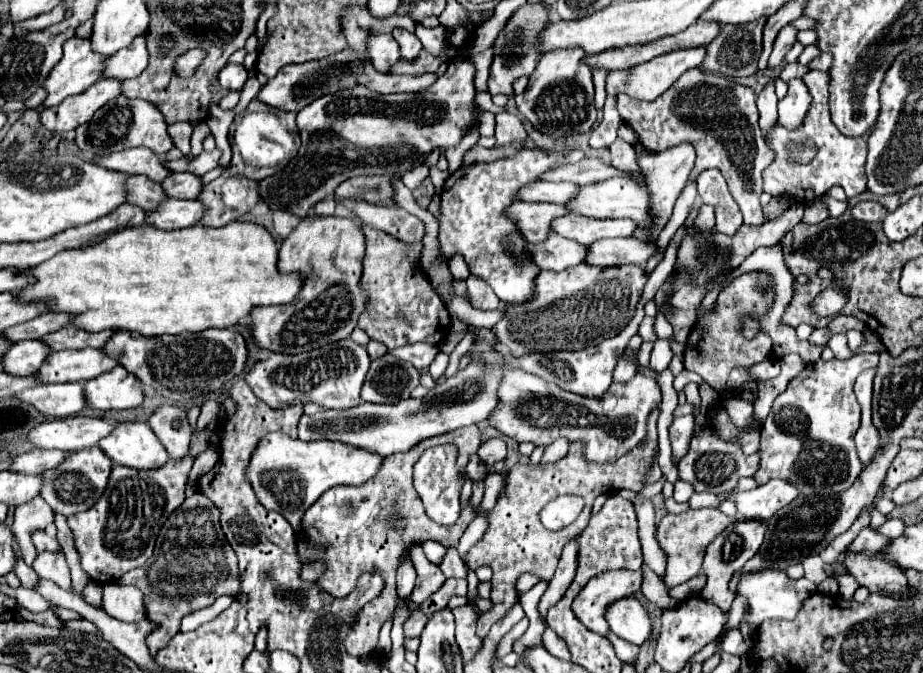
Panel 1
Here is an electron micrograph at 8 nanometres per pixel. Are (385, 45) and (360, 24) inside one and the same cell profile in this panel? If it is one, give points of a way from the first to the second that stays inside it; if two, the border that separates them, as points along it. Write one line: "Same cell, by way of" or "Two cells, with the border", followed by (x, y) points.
Two cells, with the border (368, 59), (369, 53), (367, 50), (367, 42), (369, 32), (383, 34), (390, 33)

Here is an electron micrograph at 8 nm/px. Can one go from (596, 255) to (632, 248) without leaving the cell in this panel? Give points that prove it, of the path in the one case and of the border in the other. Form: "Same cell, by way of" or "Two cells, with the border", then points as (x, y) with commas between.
Same cell, by way of (613, 249)

